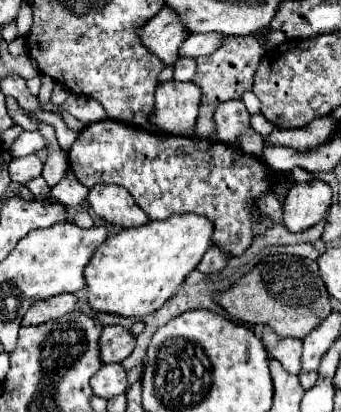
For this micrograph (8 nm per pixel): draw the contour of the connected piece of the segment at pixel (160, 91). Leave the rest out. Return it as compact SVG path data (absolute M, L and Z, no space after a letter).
M167 81L155 91L151 121L169 135L189 135L195 131L201 89L195 83Z

